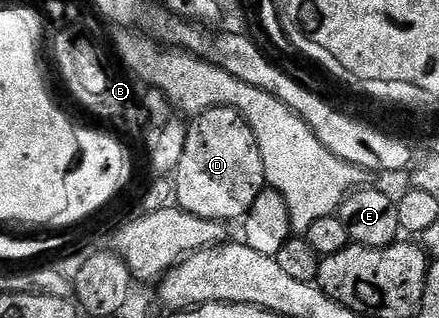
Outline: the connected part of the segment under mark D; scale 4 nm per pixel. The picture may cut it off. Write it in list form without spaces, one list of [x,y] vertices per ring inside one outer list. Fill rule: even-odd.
[[[209,107],[207,111],[197,112],[189,120],[184,141],[184,157],[173,180],[177,206],[196,217],[220,221],[227,225],[233,219],[245,220],[256,202],[256,197],[268,187],[264,173],[264,157],[260,157],[260,145],[256,141],[253,129],[244,121],[239,111],[231,107]]]

